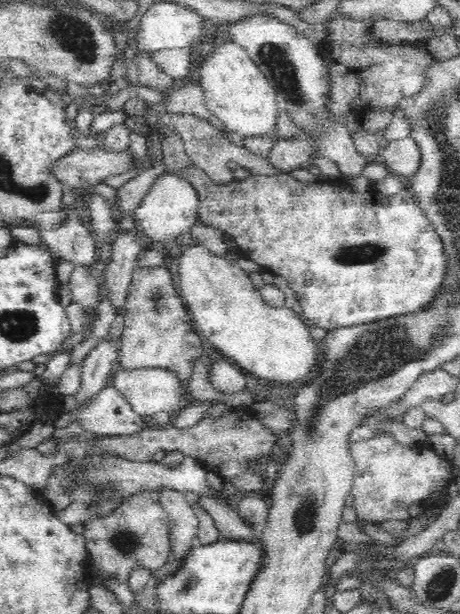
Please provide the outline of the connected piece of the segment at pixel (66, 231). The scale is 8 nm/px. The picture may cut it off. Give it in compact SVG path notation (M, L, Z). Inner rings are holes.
M75 206L68 213L68 222L63 227L41 230L40 238L51 247L53 255L58 259L72 262L75 266L89 268L99 261L97 238L83 226Z

